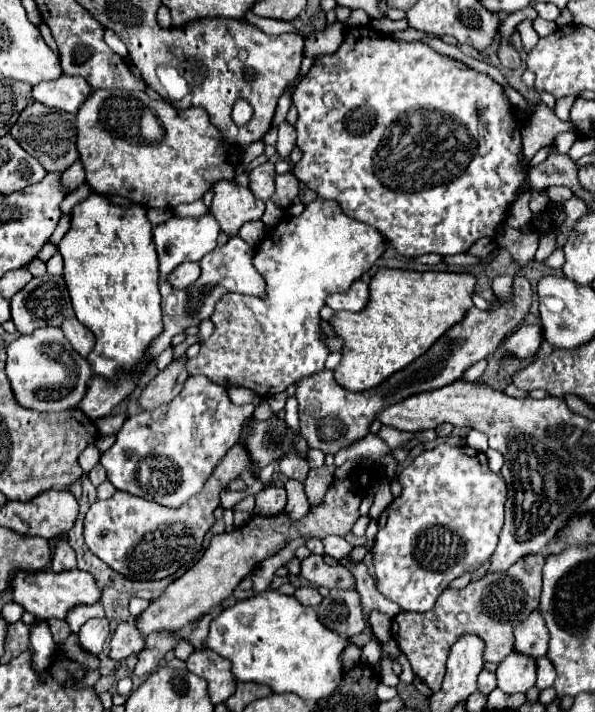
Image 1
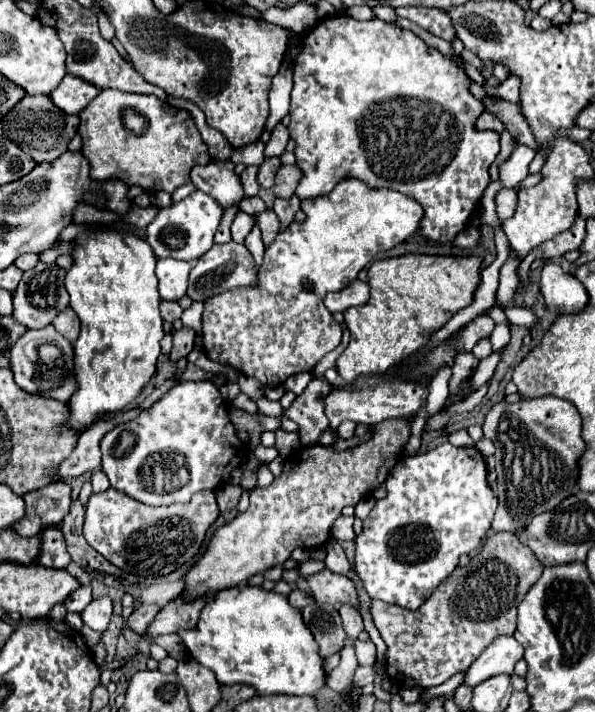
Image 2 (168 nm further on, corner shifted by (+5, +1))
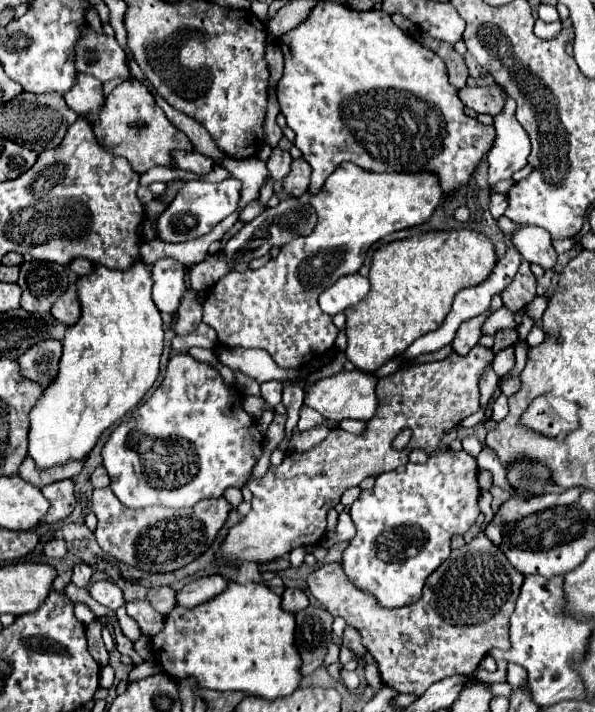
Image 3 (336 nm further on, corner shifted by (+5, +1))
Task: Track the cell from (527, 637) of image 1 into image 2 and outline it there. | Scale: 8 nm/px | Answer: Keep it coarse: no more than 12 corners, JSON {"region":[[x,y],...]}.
{"region":[[514,636],[496,638],[464,672],[464,686],[512,674],[522,660]]}

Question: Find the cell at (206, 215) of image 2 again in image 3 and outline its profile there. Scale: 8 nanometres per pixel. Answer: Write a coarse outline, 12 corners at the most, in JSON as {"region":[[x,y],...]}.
{"region":[[186,182],[156,220],[158,240],[206,236],[230,216],[240,182]]}

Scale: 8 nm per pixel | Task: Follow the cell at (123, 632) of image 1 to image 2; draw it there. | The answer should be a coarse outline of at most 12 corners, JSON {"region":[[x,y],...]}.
{"region":[[142,604],[126,620],[136,634],[146,632],[158,614],[156,604]]}

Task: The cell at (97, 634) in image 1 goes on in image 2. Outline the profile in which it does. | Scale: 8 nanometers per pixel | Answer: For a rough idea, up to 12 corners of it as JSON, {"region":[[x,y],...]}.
{"region":[[108,596],[94,598],[82,612],[84,624],[104,632],[112,616]]}

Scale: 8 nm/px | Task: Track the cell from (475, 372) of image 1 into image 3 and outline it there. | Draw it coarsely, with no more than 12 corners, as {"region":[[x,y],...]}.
{"region":[[504,306],[486,318],[482,334],[516,328],[514,314]]}

